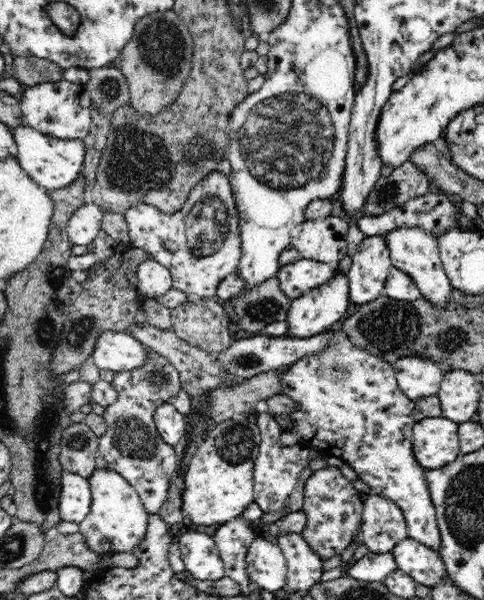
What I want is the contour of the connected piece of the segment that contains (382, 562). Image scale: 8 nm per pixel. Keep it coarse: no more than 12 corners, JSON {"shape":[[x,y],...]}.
{"shape":[[369,551],[346,576],[383,582],[397,568],[392,552]]}

